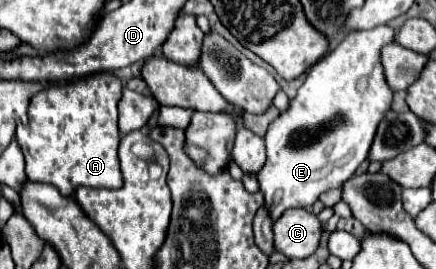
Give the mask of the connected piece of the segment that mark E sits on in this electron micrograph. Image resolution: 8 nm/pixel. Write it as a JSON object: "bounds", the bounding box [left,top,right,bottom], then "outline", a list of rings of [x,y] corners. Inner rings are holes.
{"bounds":[257,25,395,223],"outline":[[[379,25],[371,31],[351,33],[339,43],[327,57],[313,65],[307,73],[305,83],[299,87],[297,97],[291,101],[289,109],[281,113],[265,135],[267,143],[267,163],[257,173],[259,191],[263,193],[263,207],[267,207],[271,221],[275,223],[287,209],[311,207],[319,201],[319,195],[329,189],[339,189],[343,181],[351,179],[355,169],[367,159],[369,147],[373,143],[375,131],[387,109],[391,109],[393,91],[389,89],[383,67],[379,59],[379,49],[393,43],[395,29]]]}

